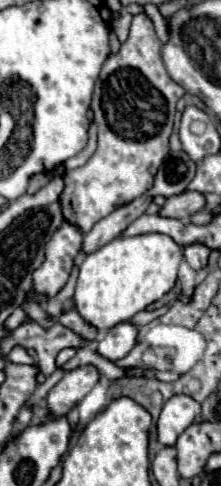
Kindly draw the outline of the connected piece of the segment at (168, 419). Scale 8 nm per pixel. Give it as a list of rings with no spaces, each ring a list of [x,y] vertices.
[[[175,394],[161,410],[161,416],[157,420],[157,432],[159,442],[165,446],[173,446],[179,438],[179,434],[189,428],[195,418],[201,414],[201,404],[195,402],[187,394]]]

